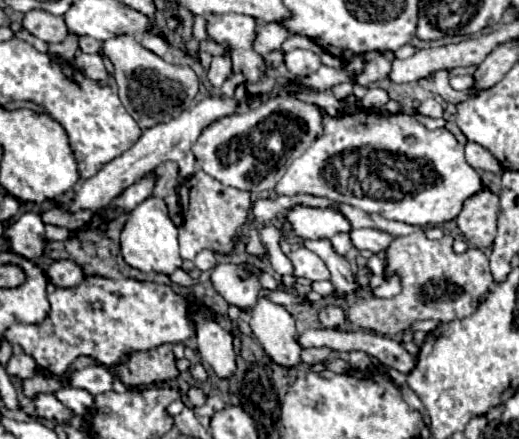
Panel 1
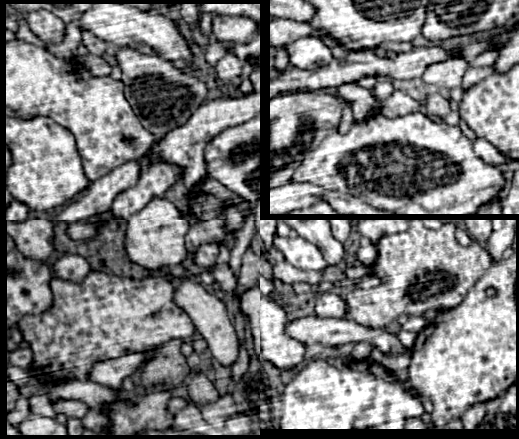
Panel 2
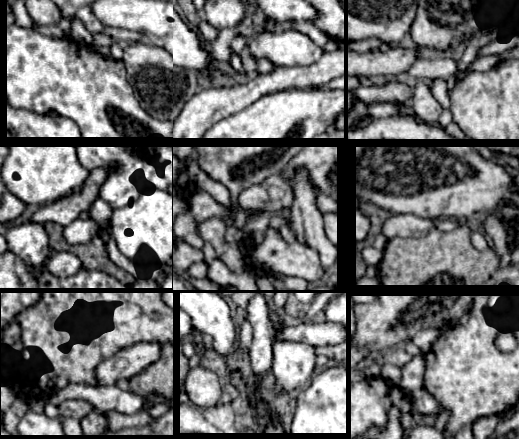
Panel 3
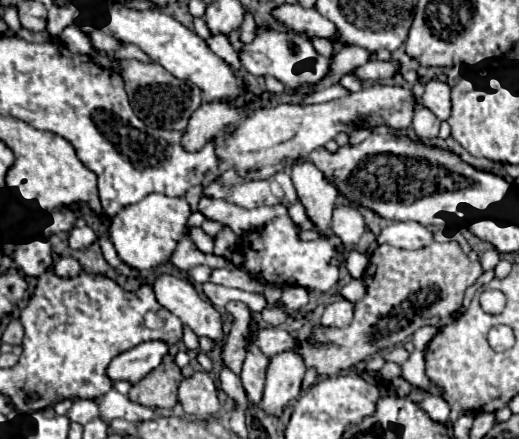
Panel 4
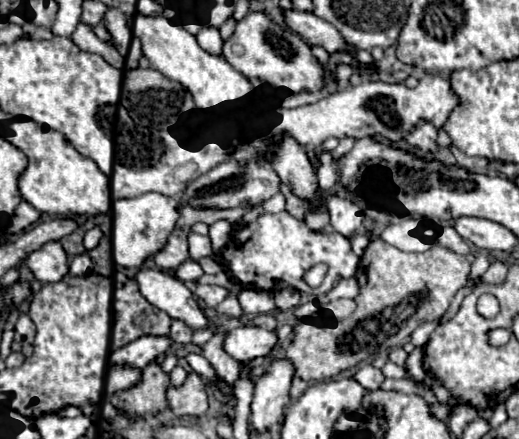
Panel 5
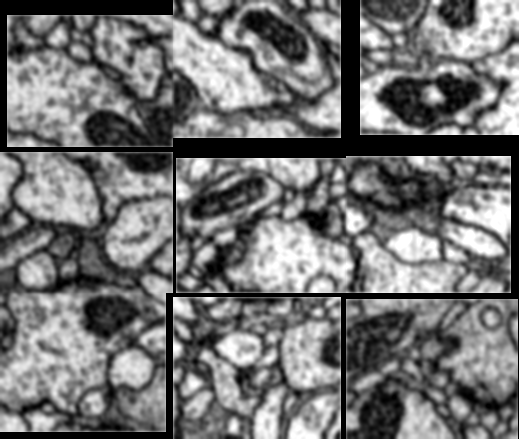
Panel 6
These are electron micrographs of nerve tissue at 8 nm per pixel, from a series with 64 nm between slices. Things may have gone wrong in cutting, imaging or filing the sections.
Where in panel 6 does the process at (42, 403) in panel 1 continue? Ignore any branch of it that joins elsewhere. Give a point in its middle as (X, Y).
(94, 404)

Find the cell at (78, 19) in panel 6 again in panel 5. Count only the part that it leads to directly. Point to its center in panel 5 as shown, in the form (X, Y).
(94, 13)

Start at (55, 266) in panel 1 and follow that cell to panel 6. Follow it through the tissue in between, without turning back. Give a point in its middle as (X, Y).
(69, 270)

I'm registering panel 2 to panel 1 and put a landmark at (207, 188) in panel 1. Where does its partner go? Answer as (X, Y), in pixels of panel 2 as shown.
(213, 191)

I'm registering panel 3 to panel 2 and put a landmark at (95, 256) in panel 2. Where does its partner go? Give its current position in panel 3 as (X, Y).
(87, 256)

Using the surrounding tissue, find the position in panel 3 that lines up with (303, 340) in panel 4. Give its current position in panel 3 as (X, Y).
(310, 333)

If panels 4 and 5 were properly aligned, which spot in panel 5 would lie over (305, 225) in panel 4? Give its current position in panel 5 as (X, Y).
(300, 225)

